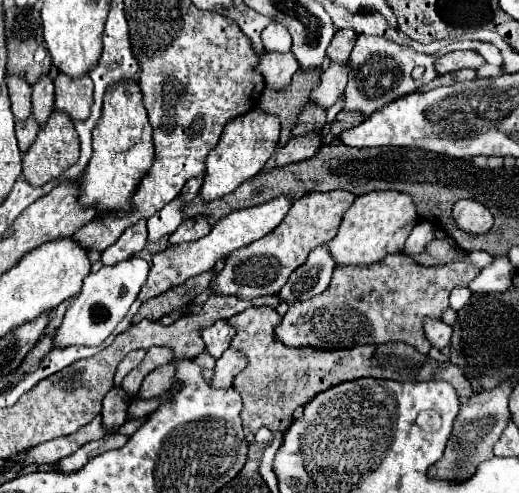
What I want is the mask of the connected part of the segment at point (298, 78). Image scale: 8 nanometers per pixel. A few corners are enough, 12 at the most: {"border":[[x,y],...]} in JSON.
{"border":[[299,68],[289,86],[265,86],[259,106],[281,120],[279,146],[291,138],[301,106],[323,68]]}

